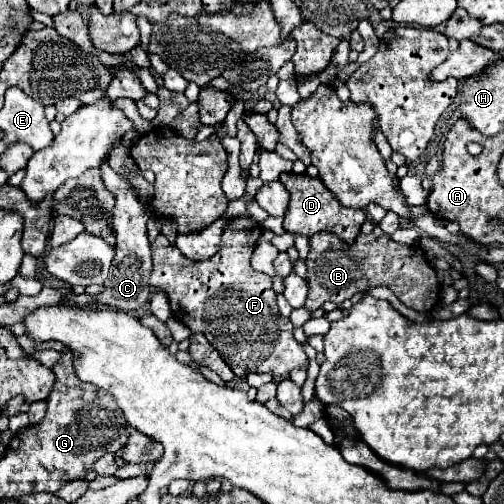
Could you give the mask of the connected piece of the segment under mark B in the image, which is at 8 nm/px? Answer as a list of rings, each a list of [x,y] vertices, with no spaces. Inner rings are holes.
[[[317,233],[309,241],[311,251],[305,261],[309,271],[309,297],[305,301],[305,307],[311,311],[319,309],[327,301],[341,305],[355,293],[369,291],[377,285],[389,287],[401,303],[415,311],[433,311],[439,305],[437,273],[419,245],[401,245],[395,243],[389,235],[377,237],[375,233],[359,233],[353,243],[345,243],[333,233]]]

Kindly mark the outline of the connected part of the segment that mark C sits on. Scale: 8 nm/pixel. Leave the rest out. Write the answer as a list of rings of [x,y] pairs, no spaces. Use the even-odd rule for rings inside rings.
[[[107,161],[99,167],[101,169],[101,177],[105,187],[117,197],[115,201],[115,211],[113,211],[113,229],[115,229],[115,237],[117,237],[117,245],[115,245],[115,257],[113,257],[113,265],[109,271],[109,277],[105,279],[103,285],[103,293],[99,295],[71,295],[71,303],[73,305],[91,305],[91,303],[103,303],[121,311],[135,311],[139,307],[143,307],[149,301],[149,273],[153,267],[151,261],[151,247],[149,247],[149,239],[147,239],[147,219],[149,219],[149,209],[135,197],[131,185],[119,177],[109,165]]]

